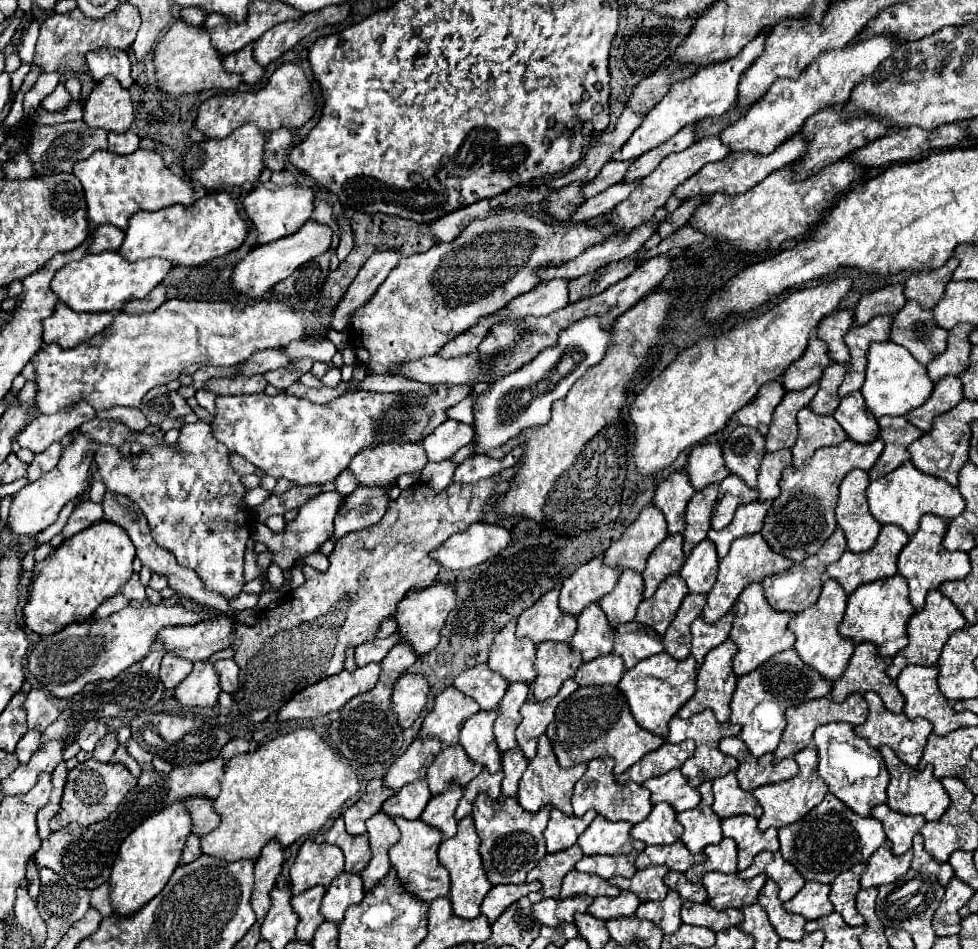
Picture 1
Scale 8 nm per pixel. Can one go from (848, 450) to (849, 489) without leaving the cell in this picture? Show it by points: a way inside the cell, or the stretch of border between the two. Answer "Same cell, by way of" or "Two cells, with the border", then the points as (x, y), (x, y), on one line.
Two cells, with the border (837, 527), (835, 509), (838, 503), (839, 487), (842, 483), (842, 480), (844, 480), (844, 478), (852, 470), (862, 469), (868, 471)

